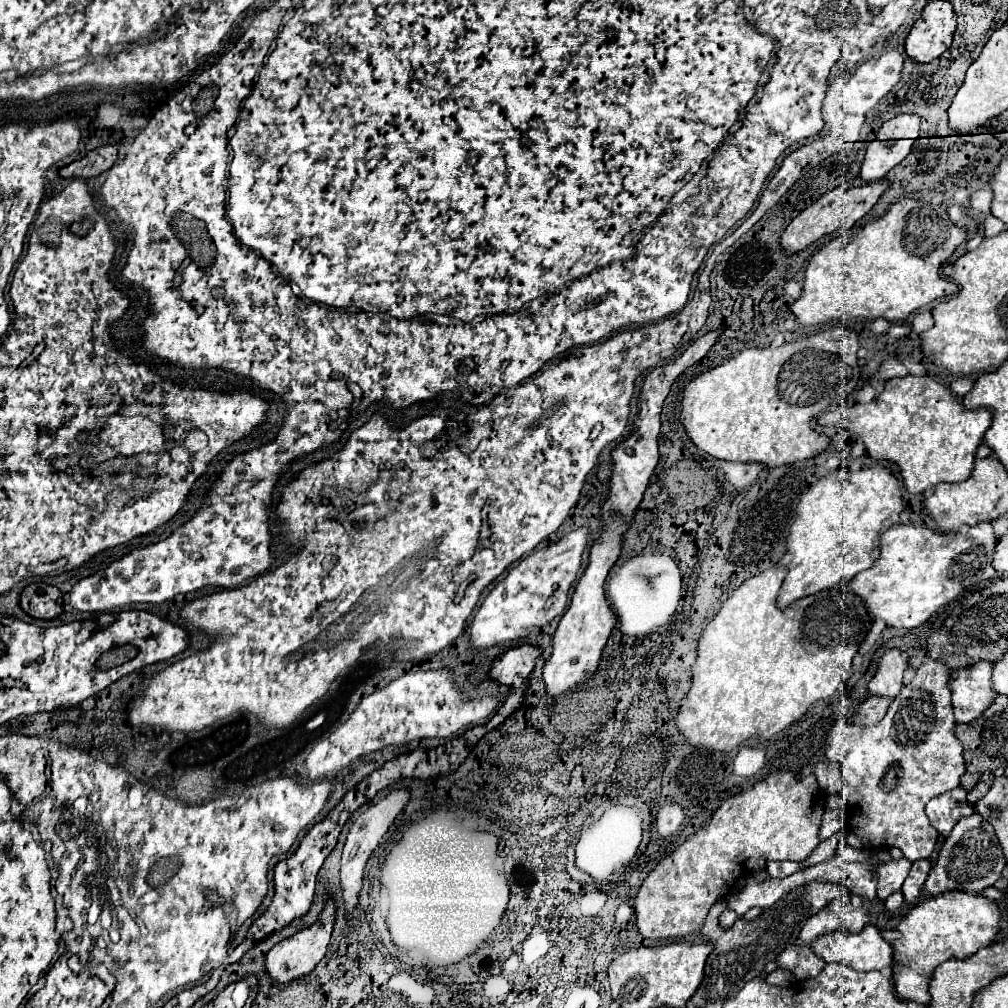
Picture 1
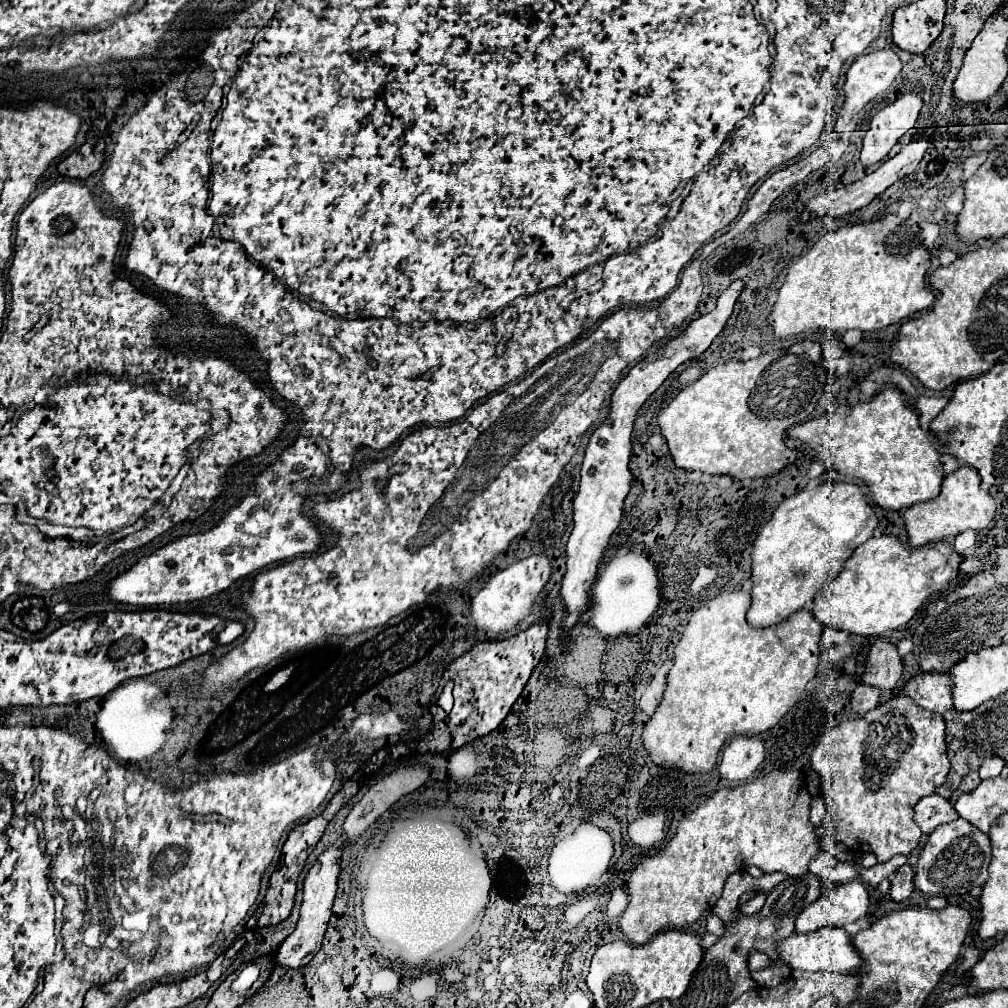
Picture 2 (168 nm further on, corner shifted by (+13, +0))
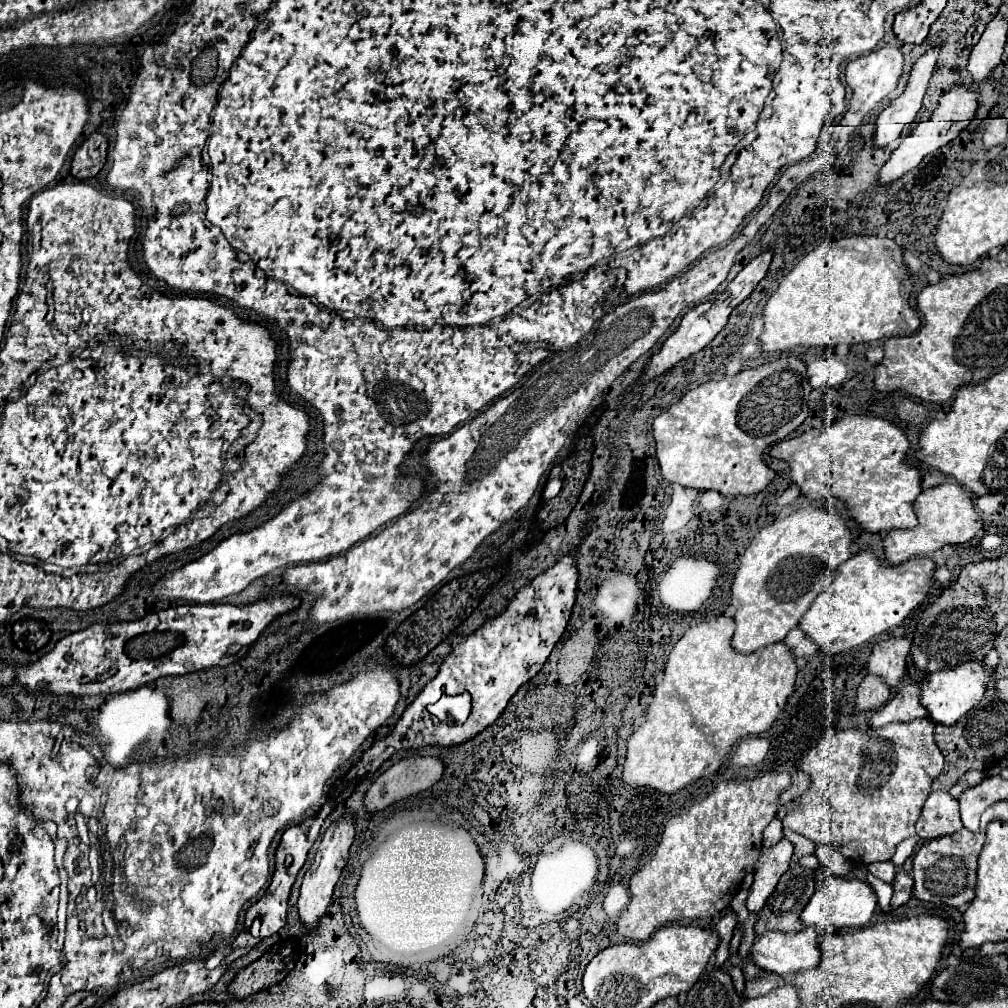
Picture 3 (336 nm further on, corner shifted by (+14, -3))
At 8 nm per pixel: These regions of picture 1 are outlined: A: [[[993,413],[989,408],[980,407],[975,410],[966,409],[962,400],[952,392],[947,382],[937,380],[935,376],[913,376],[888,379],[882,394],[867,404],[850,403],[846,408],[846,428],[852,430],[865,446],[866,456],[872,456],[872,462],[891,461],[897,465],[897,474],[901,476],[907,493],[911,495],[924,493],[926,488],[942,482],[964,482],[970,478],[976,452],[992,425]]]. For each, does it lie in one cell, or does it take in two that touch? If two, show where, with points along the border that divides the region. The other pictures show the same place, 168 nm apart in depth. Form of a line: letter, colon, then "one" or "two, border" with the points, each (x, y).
A: one

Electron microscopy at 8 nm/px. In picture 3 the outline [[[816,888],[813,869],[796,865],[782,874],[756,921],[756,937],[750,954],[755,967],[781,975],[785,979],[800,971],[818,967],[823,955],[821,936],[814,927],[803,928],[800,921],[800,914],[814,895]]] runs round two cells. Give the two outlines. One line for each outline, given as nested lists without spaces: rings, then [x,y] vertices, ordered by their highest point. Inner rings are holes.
[[[796,865],[785,871],[782,877],[780,877],[776,888],[770,894],[770,897],[768,897],[766,904],[764,904],[764,907],[759,912],[758,921],[756,921],[755,925],[755,935],[761,936],[765,932],[772,930],[784,933],[796,933],[802,930],[803,926],[800,921],[800,914],[808,901],[810,901],[812,895],[814,895],[816,888],[817,883],[813,869]]]
[[[806,927],[796,933],[772,930],[765,932],[764,935],[756,936],[750,959],[755,963],[755,967],[781,975],[785,979],[800,971],[814,969],[820,964],[823,955],[821,936],[814,929],[814,927]]]

